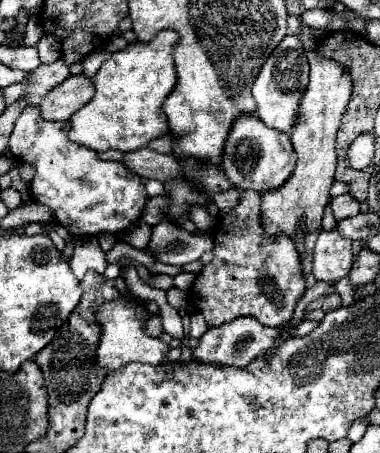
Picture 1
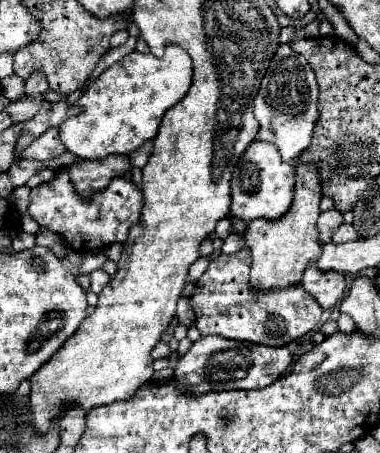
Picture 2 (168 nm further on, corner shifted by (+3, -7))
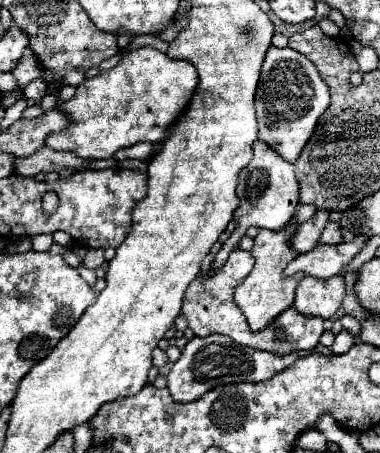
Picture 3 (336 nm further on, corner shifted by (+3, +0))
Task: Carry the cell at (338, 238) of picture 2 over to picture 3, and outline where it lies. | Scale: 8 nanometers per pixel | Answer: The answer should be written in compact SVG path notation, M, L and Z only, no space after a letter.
M327 222L319 242L321 244L339 244L341 242L341 226L339 226L339 222Z

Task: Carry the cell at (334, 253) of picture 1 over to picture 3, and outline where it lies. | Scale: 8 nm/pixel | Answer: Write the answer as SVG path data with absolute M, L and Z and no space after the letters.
M305 276L295 292L297 312L309 318L333 318L341 306L345 296L345 282L341 276L333 276L329 280L317 280Z

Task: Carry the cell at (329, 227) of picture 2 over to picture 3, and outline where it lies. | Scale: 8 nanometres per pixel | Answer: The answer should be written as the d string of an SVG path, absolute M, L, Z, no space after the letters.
M317 212L311 220L307 220L305 224L299 224L295 234L289 240L291 248L299 254L313 250L315 244L319 242L319 236L321 236L325 224L327 224L327 218L329 218L329 212Z

